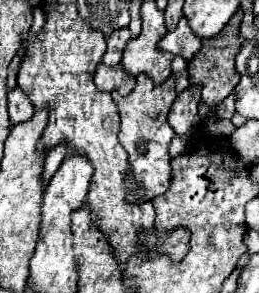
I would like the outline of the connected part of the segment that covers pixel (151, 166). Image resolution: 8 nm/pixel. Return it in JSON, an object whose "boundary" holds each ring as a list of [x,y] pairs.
{"boundary":[[[139,75],[137,85],[131,91],[131,95],[121,97],[117,91],[111,93],[119,115],[121,115],[121,131],[119,131],[119,141],[123,149],[129,153],[129,167],[131,167],[131,179],[141,185],[139,191],[127,193],[125,201],[127,203],[141,203],[141,201],[151,201],[155,195],[161,195],[169,189],[171,183],[171,165],[169,165],[169,141],[173,139],[175,131],[167,123],[169,109],[177,97],[175,91],[175,79],[169,77],[163,85],[155,85],[149,77]]]}

